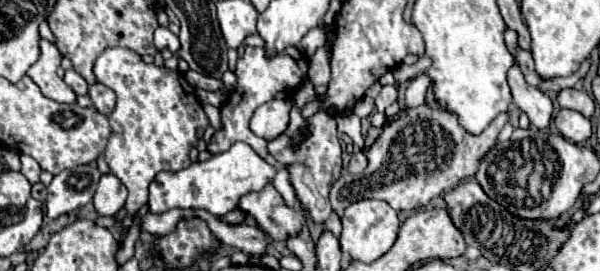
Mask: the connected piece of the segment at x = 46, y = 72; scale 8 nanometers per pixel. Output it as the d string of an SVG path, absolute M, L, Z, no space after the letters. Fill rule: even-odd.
M41 38L41 56L39 60L29 68L29 78L41 88L43 96L55 100L55 102L65 102L73 104L75 102L75 92L57 76L57 68L61 66L61 54L55 44L47 42Z

